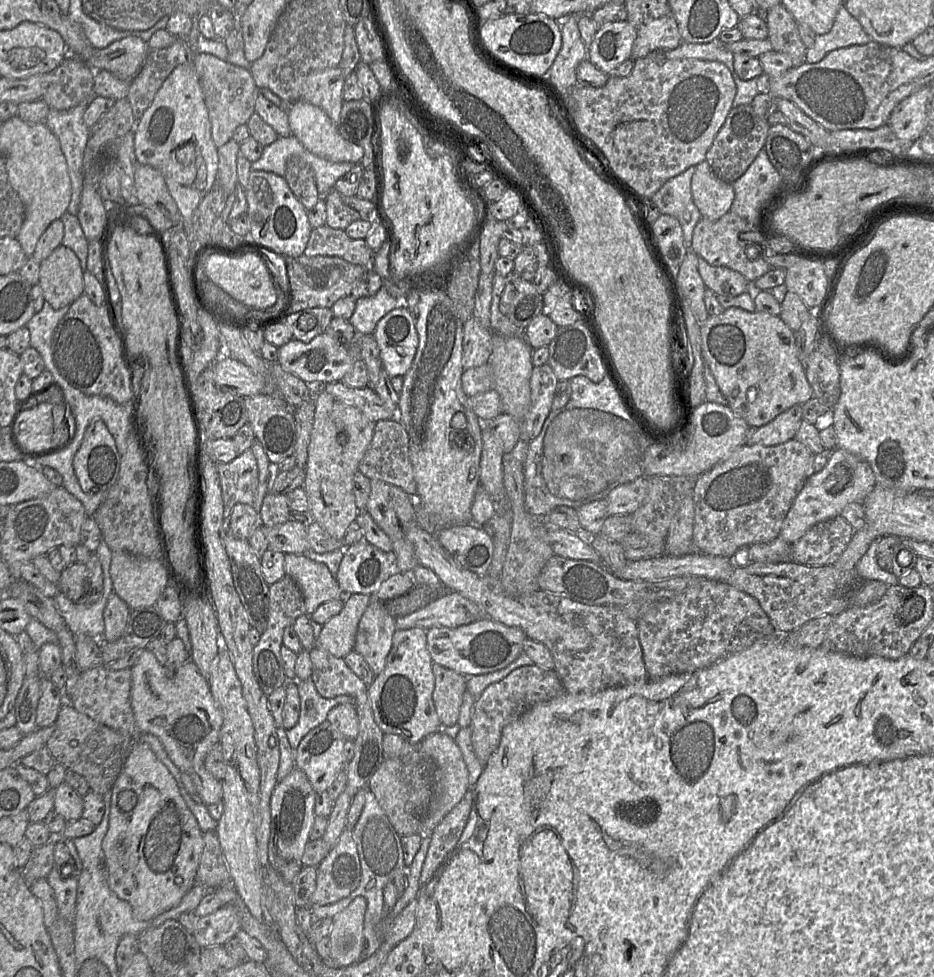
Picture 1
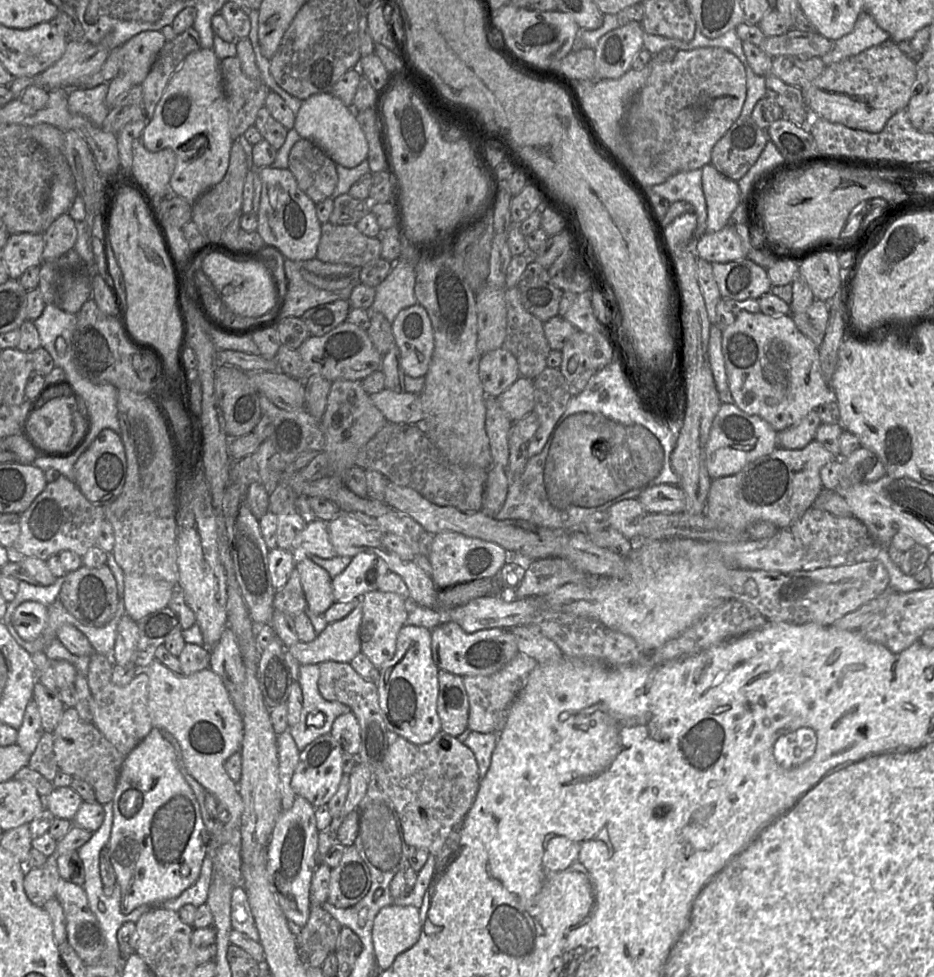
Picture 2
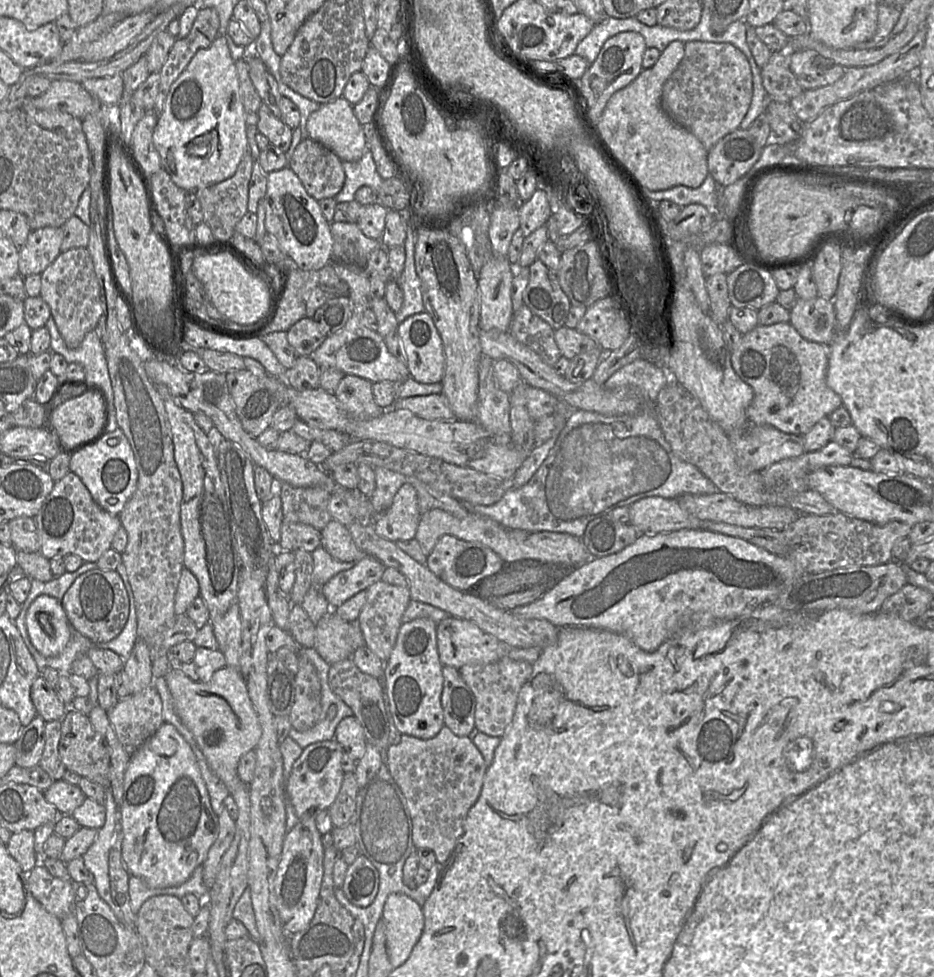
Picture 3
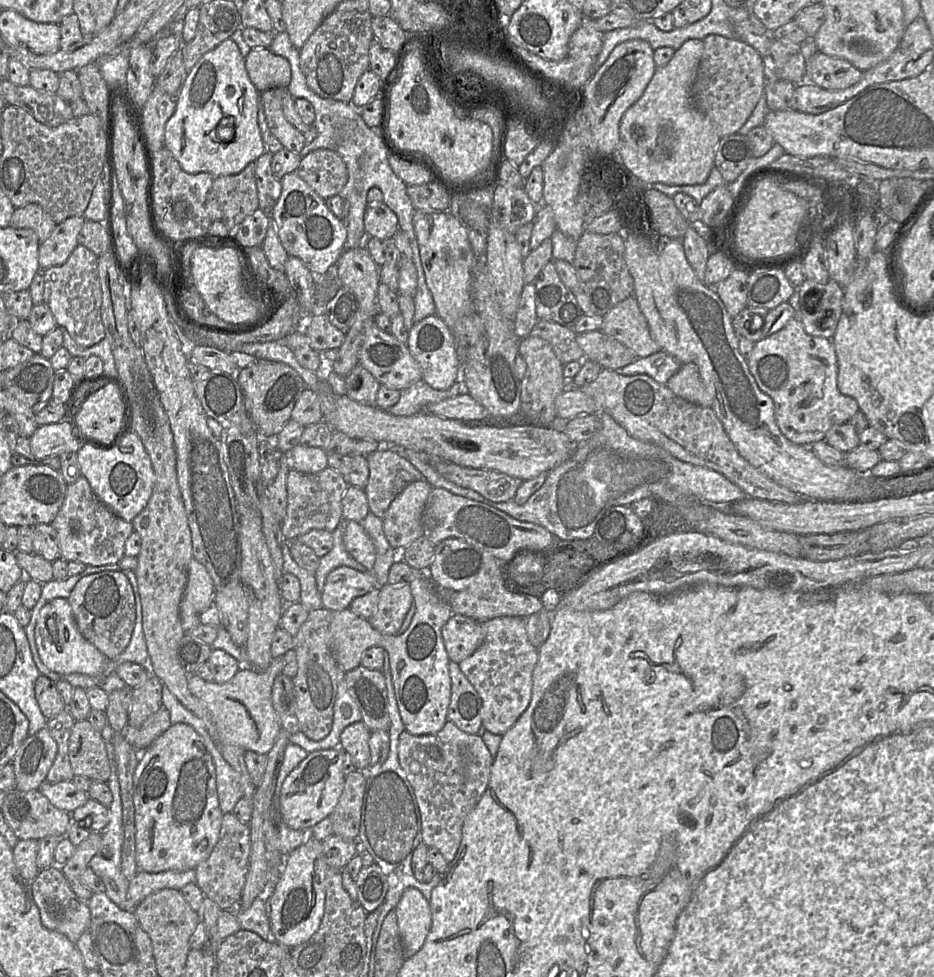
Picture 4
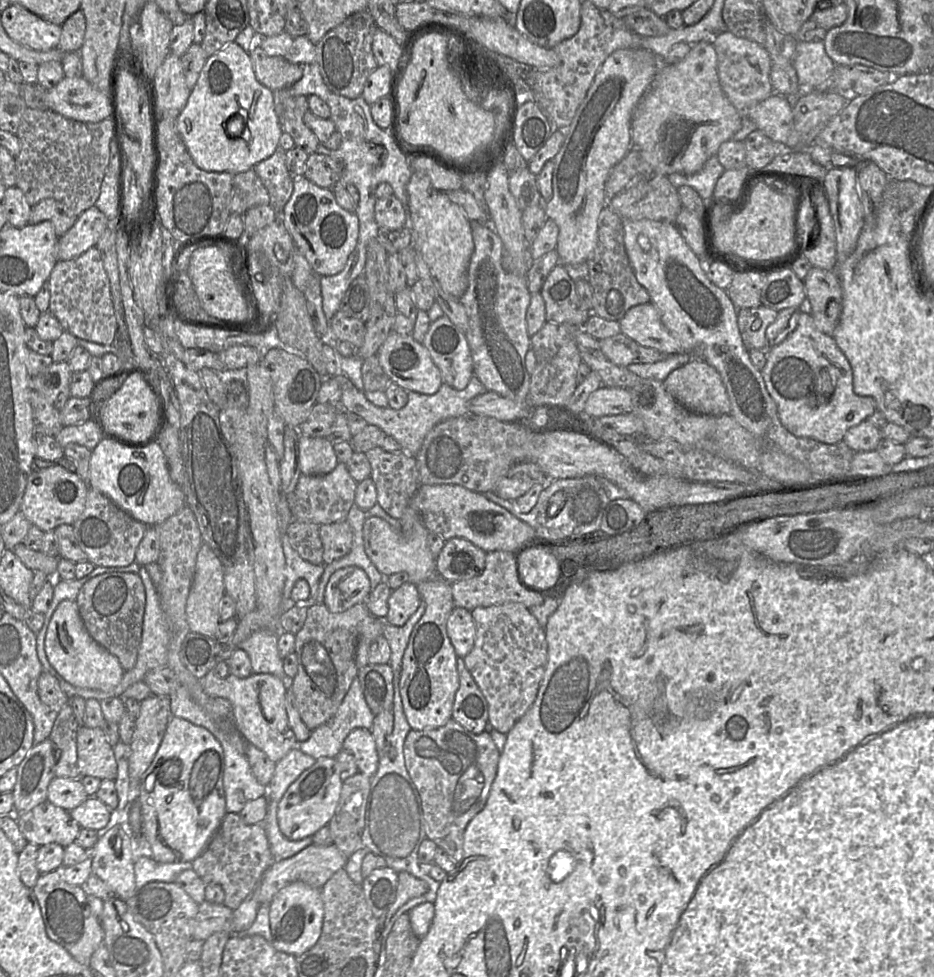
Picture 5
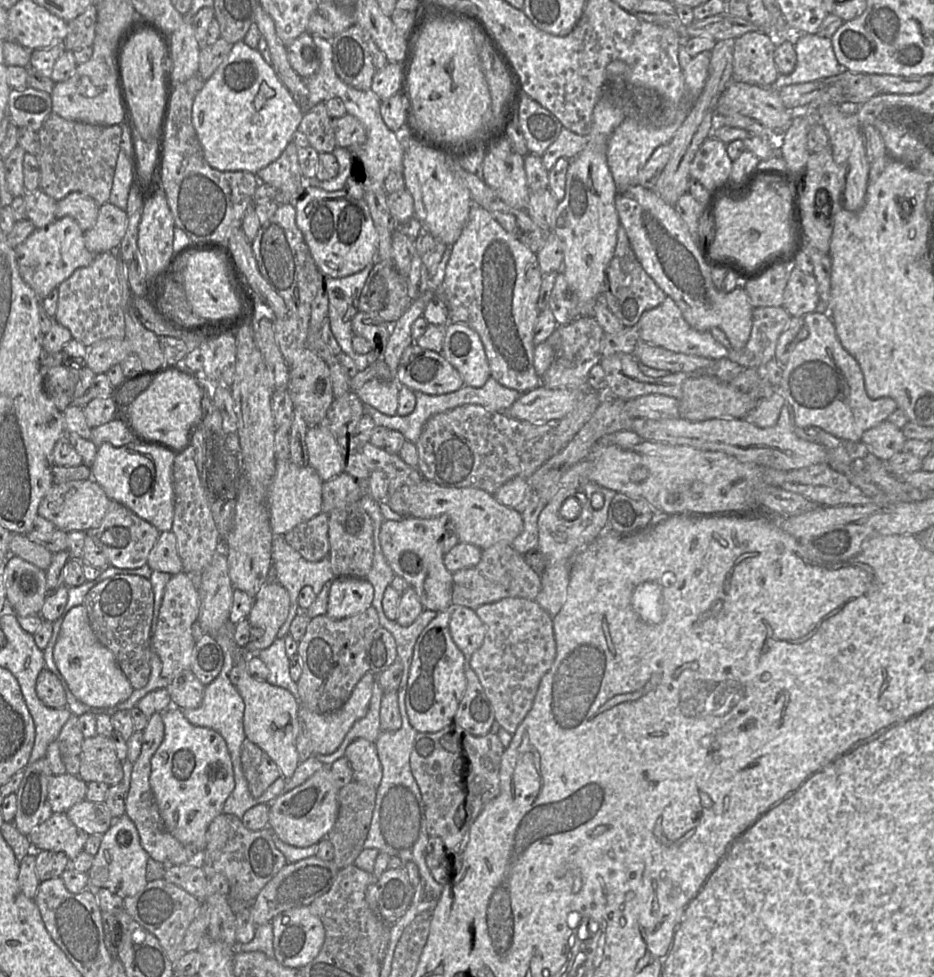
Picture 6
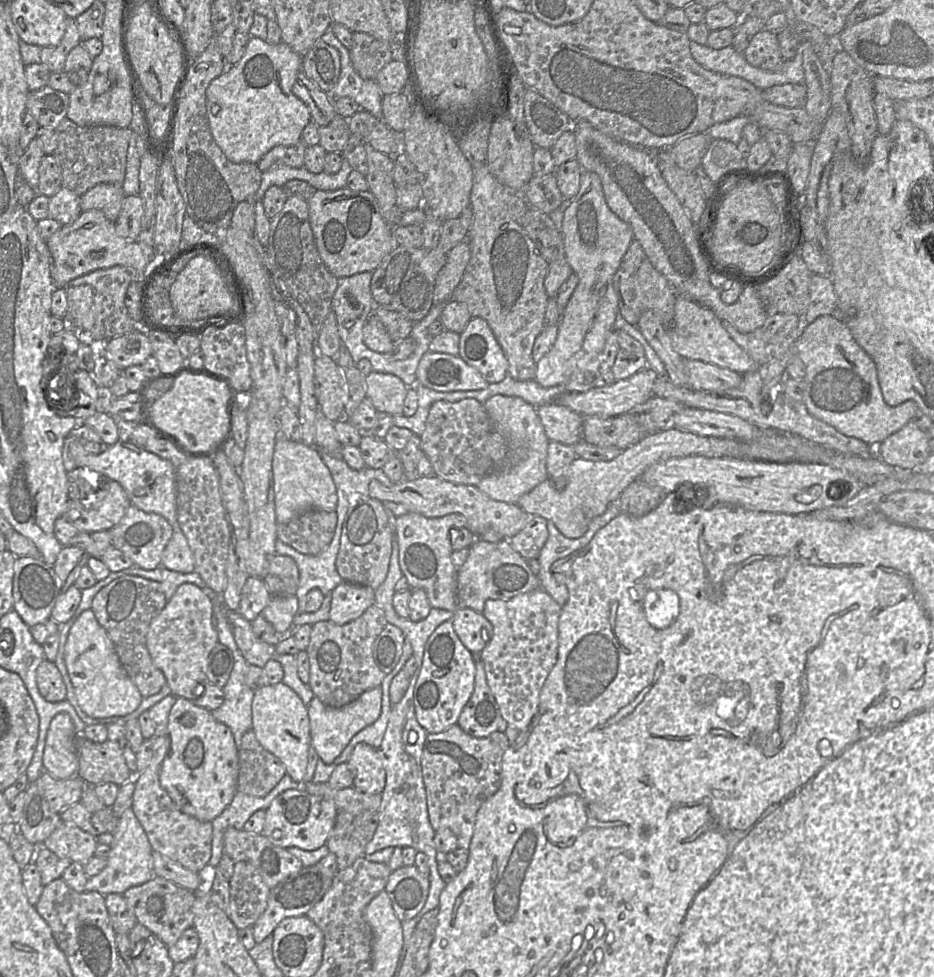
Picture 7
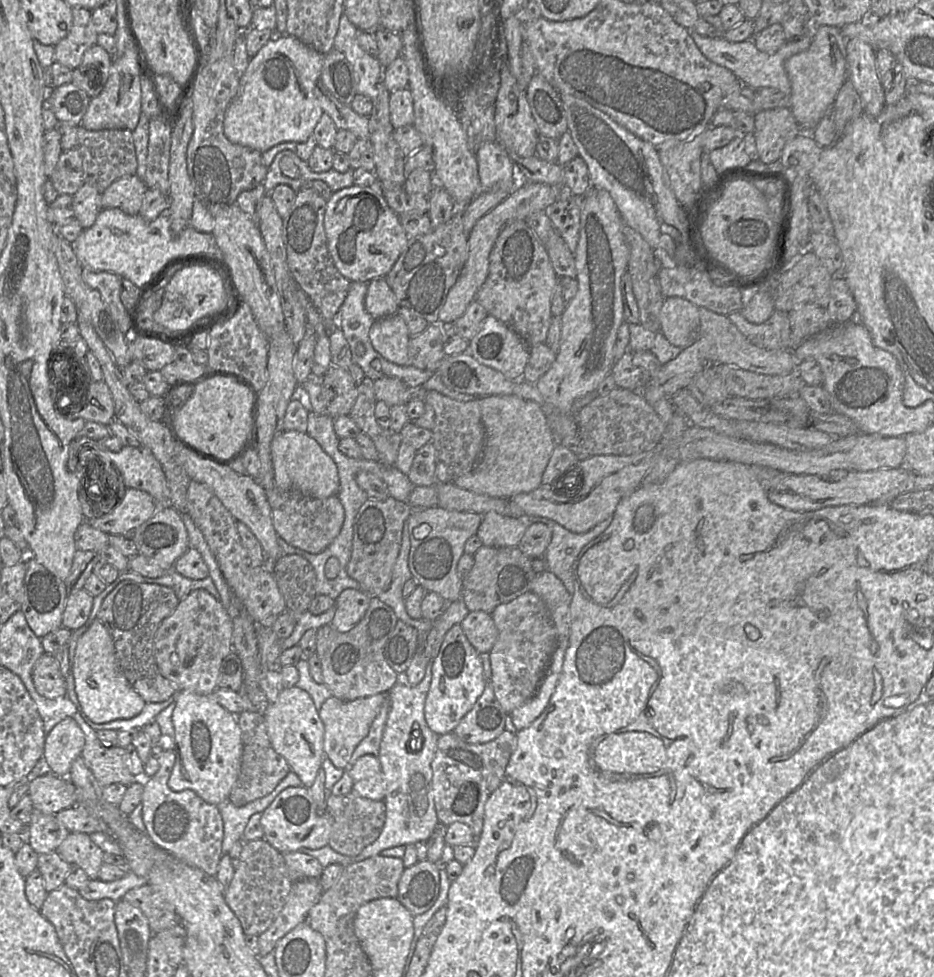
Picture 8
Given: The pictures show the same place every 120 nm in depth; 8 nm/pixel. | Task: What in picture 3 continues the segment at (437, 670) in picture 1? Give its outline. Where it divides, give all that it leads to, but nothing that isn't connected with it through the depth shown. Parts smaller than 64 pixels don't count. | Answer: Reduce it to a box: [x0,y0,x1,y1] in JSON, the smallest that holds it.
[441,666,476,736]

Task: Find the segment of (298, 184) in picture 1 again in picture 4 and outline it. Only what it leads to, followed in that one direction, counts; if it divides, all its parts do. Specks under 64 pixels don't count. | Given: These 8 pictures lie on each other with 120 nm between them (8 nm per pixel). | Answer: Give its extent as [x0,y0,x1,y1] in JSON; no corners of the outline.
[297,148,348,199]

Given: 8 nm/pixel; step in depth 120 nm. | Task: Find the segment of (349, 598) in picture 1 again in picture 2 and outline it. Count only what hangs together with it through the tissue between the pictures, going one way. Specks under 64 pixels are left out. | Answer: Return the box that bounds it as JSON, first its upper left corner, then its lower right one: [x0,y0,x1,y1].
[286,602,362,664]

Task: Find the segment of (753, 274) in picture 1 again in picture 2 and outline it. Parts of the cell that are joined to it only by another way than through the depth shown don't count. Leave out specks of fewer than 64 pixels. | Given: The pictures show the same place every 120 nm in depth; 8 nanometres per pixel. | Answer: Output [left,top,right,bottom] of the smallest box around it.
[695,223,746,263]

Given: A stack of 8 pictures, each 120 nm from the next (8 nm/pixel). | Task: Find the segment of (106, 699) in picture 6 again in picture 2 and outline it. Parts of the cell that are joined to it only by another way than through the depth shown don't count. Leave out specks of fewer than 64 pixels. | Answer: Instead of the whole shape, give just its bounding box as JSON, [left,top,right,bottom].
[11,601,48,641]

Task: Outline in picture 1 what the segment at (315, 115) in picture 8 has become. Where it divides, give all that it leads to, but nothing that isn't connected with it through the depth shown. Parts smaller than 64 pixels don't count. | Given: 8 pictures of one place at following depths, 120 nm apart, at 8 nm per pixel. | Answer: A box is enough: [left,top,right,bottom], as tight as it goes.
[131,60,219,234]

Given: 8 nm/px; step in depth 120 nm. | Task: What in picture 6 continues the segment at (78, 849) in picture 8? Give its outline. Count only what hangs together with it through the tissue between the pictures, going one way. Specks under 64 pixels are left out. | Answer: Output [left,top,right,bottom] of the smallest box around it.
[27,813,89,861]

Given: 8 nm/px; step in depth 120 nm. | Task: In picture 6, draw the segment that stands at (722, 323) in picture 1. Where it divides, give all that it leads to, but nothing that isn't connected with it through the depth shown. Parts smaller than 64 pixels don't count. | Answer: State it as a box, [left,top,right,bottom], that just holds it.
[777,312,898,441]

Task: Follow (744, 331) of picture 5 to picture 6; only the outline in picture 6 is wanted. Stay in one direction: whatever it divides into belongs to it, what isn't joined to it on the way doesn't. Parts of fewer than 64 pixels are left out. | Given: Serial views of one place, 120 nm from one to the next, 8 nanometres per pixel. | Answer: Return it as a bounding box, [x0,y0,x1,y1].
[710,307,791,368]

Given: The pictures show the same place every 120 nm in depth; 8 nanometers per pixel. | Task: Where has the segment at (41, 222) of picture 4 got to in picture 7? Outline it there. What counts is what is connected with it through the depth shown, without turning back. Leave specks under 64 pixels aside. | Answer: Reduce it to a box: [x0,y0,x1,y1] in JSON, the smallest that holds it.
[79,183,125,221]

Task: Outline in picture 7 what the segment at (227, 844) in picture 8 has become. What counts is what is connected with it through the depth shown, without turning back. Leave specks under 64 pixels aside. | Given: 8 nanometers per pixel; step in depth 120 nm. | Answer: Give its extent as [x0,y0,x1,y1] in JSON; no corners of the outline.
[206,774,305,873]

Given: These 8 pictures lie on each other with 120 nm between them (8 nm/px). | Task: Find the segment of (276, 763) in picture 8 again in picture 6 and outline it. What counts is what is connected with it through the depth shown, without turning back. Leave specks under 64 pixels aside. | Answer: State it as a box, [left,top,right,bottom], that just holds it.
[241,738,281,797]

